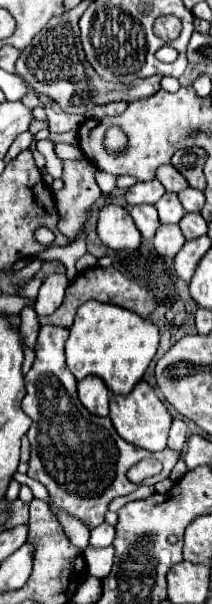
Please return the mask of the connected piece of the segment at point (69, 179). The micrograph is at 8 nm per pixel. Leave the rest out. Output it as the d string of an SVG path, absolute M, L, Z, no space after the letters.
M63 162L63 182L65 188L55 192L55 204L59 210L57 228L73 240L85 224L87 208L101 196L95 182L95 168L85 162Z

